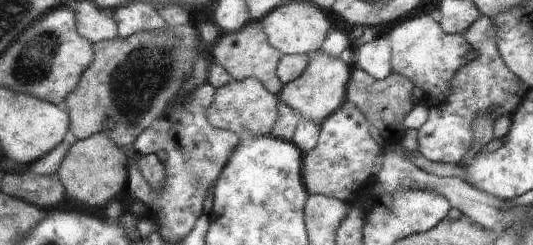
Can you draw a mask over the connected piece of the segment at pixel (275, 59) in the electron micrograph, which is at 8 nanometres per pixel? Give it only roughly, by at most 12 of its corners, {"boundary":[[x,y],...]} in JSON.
{"boundary":[[261,21],[220,34],[214,62],[233,81],[254,78],[273,95],[284,90],[284,54]]}

